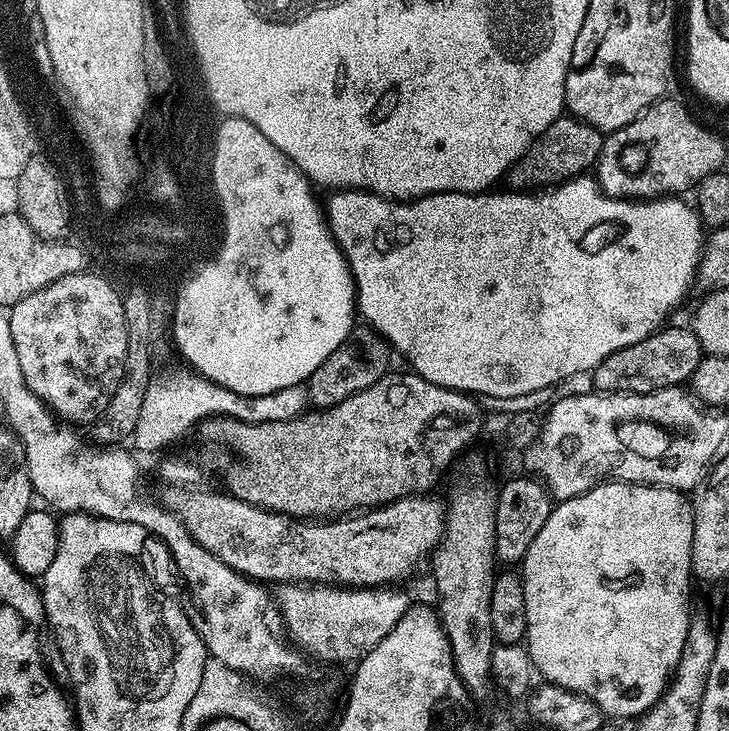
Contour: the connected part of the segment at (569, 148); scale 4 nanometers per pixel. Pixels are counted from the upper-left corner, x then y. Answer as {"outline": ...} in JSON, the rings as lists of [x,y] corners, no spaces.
{"outline":[[[565,114],[556,119],[548,129],[535,142],[532,143],[527,154],[519,160],[508,173],[506,180],[516,190],[543,190],[549,186],[563,184],[565,180],[573,180],[575,176],[583,176],[595,165],[600,157],[604,145],[605,133],[590,126],[586,121],[579,120],[577,116]]]}

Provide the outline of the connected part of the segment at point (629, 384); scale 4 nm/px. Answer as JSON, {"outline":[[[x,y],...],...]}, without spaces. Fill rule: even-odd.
{"outline":[[[665,326],[647,336],[642,342],[634,342],[634,346],[626,346],[610,358],[606,358],[591,373],[595,391],[609,392],[657,392],[663,388],[684,386],[691,381],[694,370],[698,370],[706,353],[691,327],[671,328]]]}

